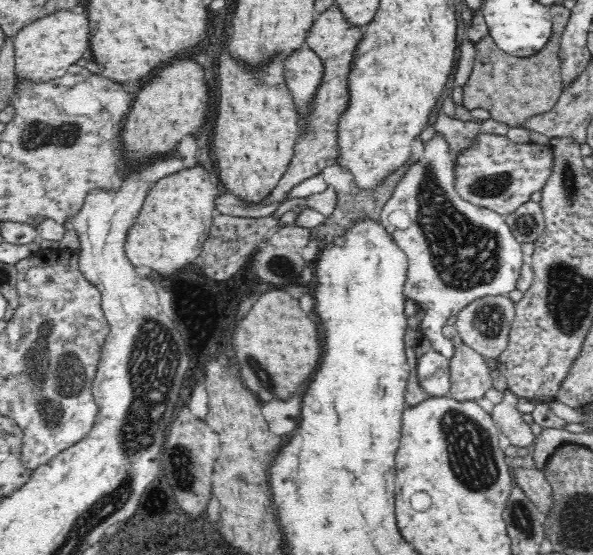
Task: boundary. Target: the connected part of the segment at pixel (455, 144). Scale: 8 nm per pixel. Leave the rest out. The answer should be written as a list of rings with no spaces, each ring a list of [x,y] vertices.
[[[444,113],[438,114],[438,120],[435,121],[434,128],[436,132],[441,133],[446,141],[447,148],[451,154],[451,163],[453,168],[458,164],[458,156],[470,148],[476,146],[478,136],[482,134],[490,136],[505,136],[507,126],[488,119],[479,122],[464,121],[452,118]]]

